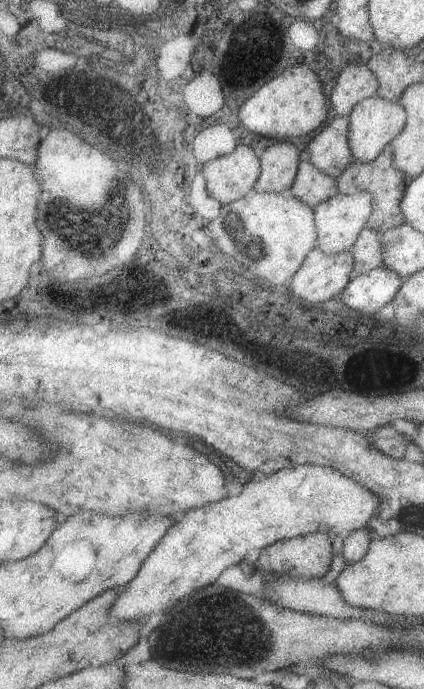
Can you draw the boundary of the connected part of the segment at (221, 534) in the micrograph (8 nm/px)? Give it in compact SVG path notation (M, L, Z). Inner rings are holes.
M297 465L266 475L261 481L251 480L244 485L236 497L227 497L219 502L206 504L178 517L173 526L167 530L158 547L151 552L149 559L145 560L139 574L125 586L125 592L117 598L109 616L131 622L131 620L145 618L149 614L164 615L174 602L179 602L177 598L183 598L205 585L215 584L219 576L229 567L243 563L246 559L252 559L263 548L279 540L289 540L319 532L330 534L334 532L336 535L346 537L357 529L367 528L371 518L377 514L379 506L381 506L381 498L377 494L373 494L369 488L357 484L351 478L347 478L346 474L330 466Z

